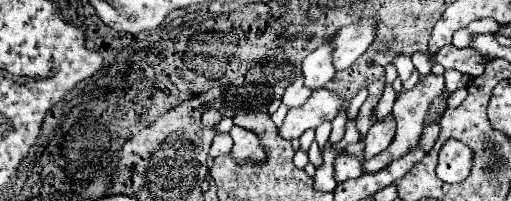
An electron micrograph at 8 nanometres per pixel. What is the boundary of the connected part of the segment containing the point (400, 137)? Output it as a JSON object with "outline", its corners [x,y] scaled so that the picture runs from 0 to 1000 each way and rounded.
{"outline":[[[838,368],[838,378],[830,378],[830,388],[814,418],[814,438],[806,438],[806,448],[787,448],[787,458],[779,468],[779,488],[775,488],[775,507],[771,507],[771,547],[767,547],[767,577],[771,577],[771,597],[775,597],[775,617],[779,617],[775,677],[771,677],[767,716],[763,716],[751,756],[744,756],[744,766],[736,766],[732,786],[708,806],[708,846],[712,846],[712,856],[728,866],[728,856],[740,856],[740,846],[755,836],[767,796],[791,776],[806,726],[818,716],[822,657],[826,657],[826,597],[830,597],[830,577],[834,577],[834,557],[838,557],[838,527],[841,527],[841,507],[845,507],[853,478],[865,468],[865,448],[869,448],[869,378]]]}

